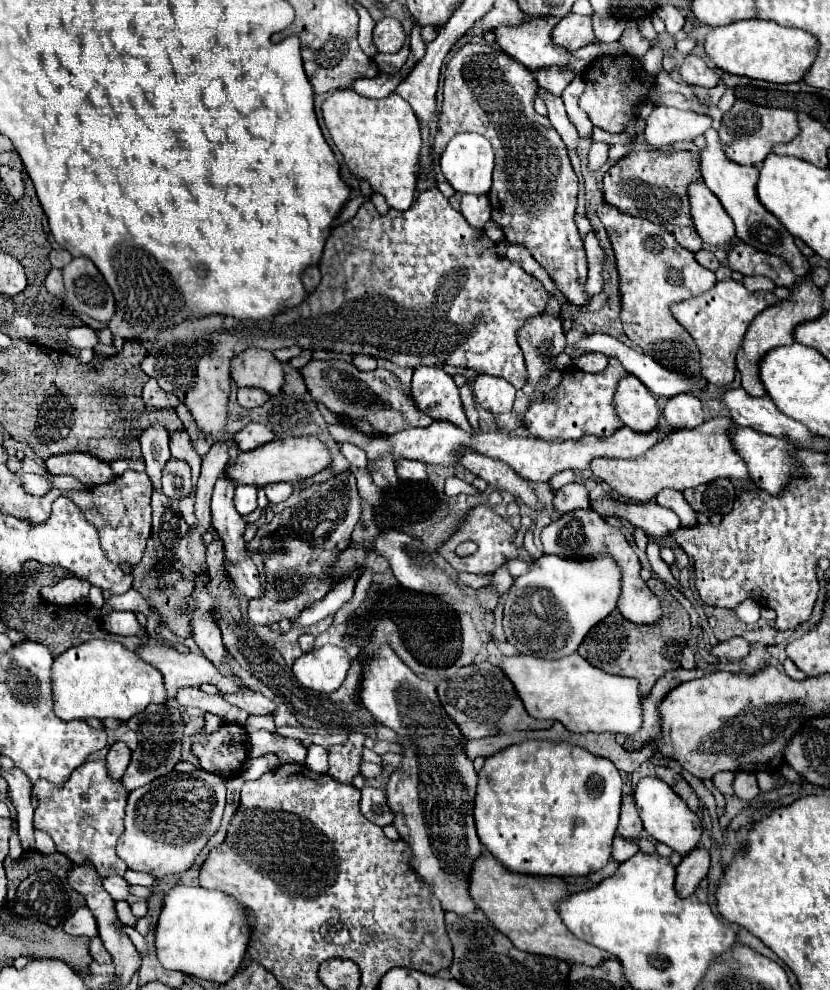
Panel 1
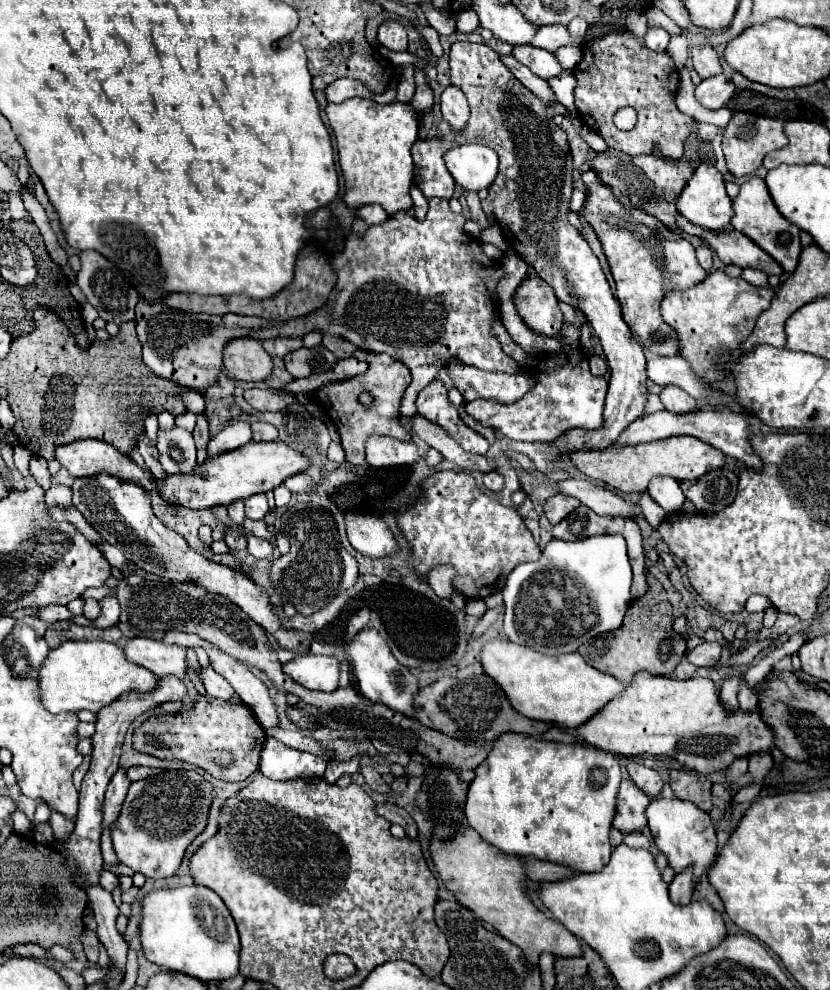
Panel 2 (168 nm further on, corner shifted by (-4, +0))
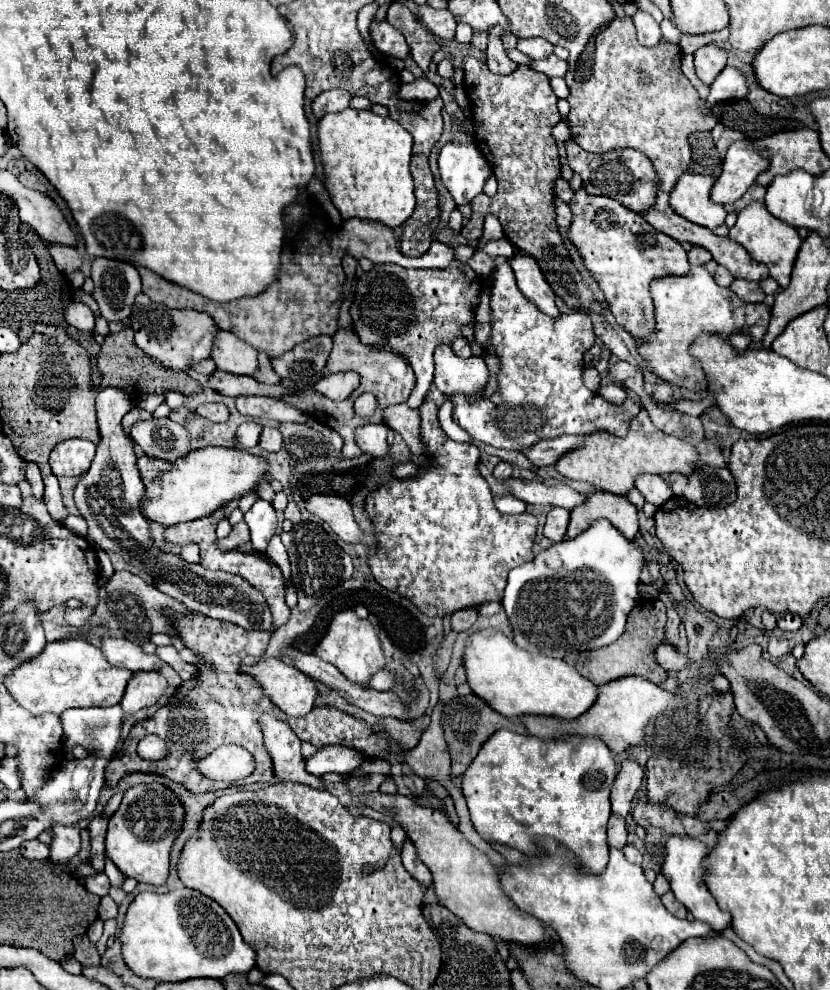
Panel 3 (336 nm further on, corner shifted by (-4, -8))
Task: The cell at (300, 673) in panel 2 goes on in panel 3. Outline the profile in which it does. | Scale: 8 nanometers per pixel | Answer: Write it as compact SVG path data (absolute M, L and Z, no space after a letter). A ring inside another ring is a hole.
M260 658L254 666L246 668L264 690L264 696L268 696L284 714L300 718L314 708L318 690L312 678L298 668L288 666L280 658Z

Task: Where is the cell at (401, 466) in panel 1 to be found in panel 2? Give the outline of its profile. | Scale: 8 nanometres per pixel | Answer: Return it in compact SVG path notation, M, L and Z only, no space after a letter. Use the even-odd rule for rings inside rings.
M376 438L368 440L366 448L366 460L374 468L390 468L390 466L414 466L420 456L414 442L398 442L388 438Z

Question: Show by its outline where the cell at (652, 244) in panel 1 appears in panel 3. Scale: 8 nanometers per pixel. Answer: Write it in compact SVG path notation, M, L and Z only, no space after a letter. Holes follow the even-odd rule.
M580 188L574 192L570 210L572 210L572 222L568 228L568 240L578 248L586 270L592 274L594 282L598 282L600 290L604 292L612 316L632 338L648 340L654 328L654 304L652 304L648 286L654 278L684 276L690 268L686 250L682 248L680 242L672 240L662 232L656 232L656 228L652 228L640 214L624 208L622 204L618 204L616 200L610 200L608 196L592 196Z

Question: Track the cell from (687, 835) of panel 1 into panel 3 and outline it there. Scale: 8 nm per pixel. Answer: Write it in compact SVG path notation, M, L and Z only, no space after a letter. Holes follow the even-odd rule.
M668 836L668 842L666 842L666 860L664 860L664 866L662 866L662 874L670 882L674 896L688 908L688 912L696 920L710 924L714 932L722 934L732 924L732 916L728 912L720 910L716 898L710 894L710 890L706 888L706 884L702 880L702 860L706 858L706 854L708 854L708 848L702 842L698 842L696 838Z

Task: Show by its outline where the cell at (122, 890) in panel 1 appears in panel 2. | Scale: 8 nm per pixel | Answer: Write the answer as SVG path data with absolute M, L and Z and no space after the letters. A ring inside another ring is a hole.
M104 870L104 872L100 874L100 886L102 886L104 890L108 890L108 892L114 892L114 890L118 888L118 876L116 876L114 872Z

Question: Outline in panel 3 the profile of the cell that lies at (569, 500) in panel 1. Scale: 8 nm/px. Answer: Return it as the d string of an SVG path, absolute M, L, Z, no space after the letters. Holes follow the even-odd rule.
M552 508L546 518L544 536L552 542L562 542L566 538L566 528L570 520L570 510L566 508Z

